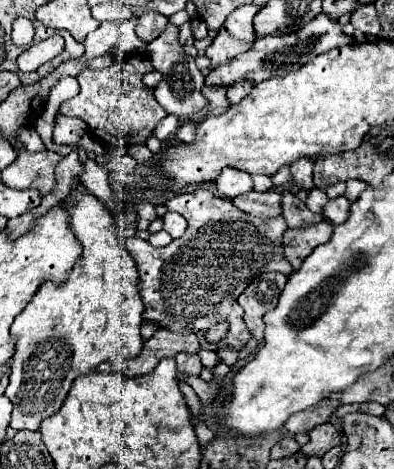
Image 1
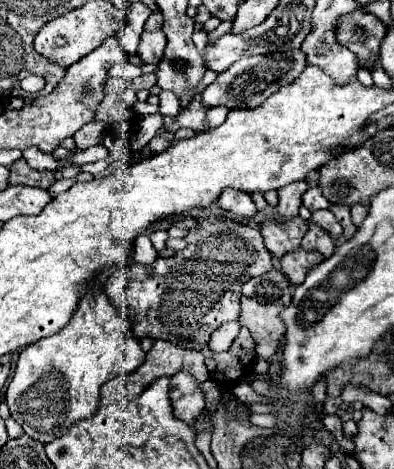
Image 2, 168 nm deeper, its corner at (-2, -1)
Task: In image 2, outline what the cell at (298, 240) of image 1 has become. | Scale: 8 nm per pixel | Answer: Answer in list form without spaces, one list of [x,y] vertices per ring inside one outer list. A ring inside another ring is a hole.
[[[297,248],[293,252],[287,252],[279,258],[281,262],[281,268],[283,268],[283,274],[293,282],[293,284],[301,284],[303,282],[303,276],[307,274],[307,270],[311,266],[315,266],[319,260],[323,260],[323,254],[321,252],[315,252],[315,250],[305,250],[305,248]]]

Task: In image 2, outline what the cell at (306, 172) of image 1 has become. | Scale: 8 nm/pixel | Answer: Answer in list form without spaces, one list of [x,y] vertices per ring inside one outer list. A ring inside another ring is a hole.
[[[297,180],[297,182],[289,184],[289,186],[279,188],[277,210],[279,210],[281,218],[291,218],[291,216],[297,214],[299,206],[301,206],[301,196],[305,194],[307,188],[309,188],[309,184],[305,180]]]

